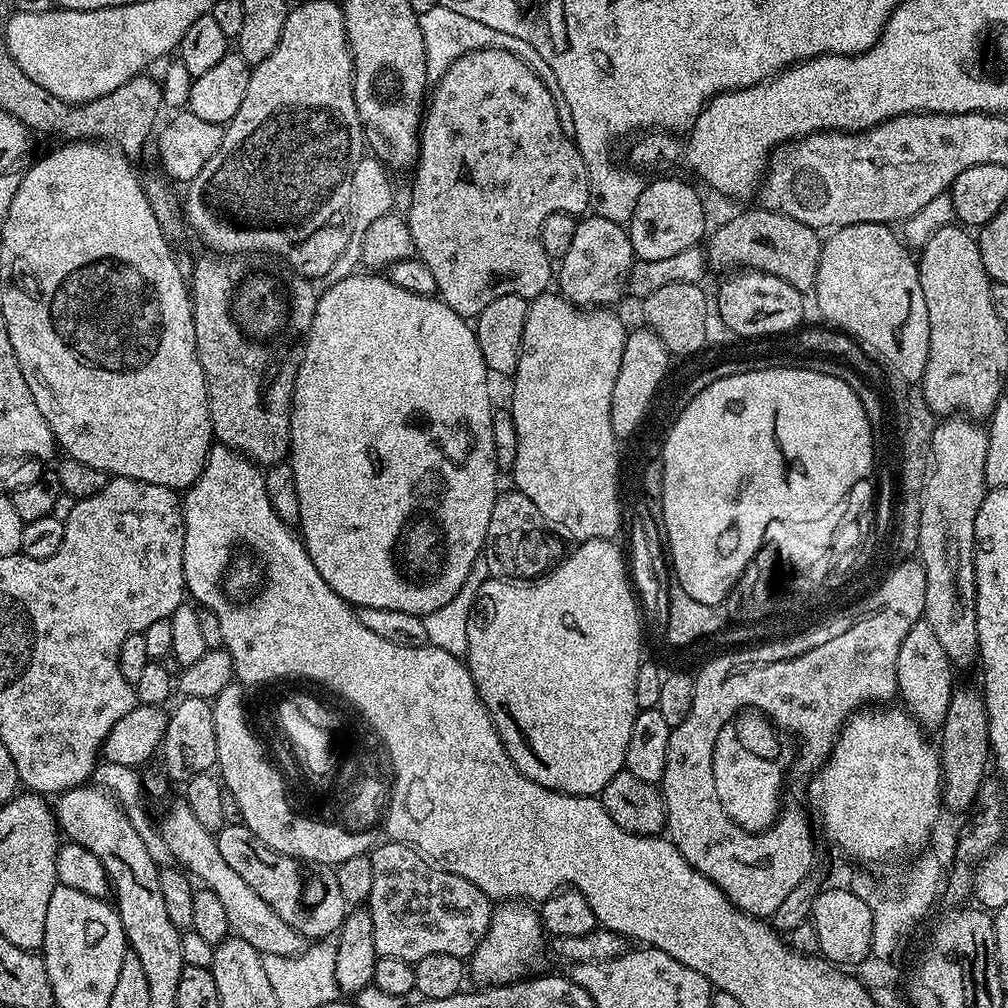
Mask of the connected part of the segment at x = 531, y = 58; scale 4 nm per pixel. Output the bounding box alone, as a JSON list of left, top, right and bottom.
[419,2,574,136]

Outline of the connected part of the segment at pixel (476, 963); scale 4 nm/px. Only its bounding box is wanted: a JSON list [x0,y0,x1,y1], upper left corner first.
[470,900,544,986]

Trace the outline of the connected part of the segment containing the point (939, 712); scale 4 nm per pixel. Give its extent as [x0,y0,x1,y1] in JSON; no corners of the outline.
[896,622,954,730]

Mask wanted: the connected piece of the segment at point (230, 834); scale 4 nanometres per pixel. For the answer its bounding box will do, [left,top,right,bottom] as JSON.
[215,824,346,938]

